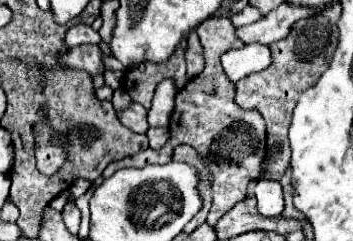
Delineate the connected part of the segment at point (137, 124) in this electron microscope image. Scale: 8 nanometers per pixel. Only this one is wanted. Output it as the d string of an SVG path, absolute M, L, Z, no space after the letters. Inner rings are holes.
M131 104L125 112L119 112L117 116L129 130L147 132L147 110L141 104Z

